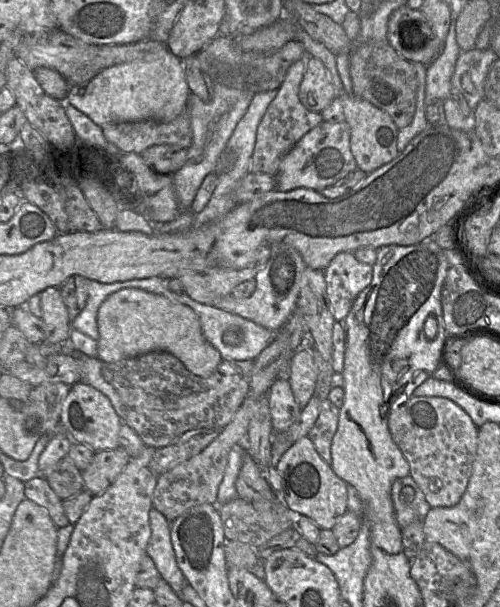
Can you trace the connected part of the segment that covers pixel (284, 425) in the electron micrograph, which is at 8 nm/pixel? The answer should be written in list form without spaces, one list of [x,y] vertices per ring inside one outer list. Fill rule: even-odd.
[[[278,377],[266,395],[275,433],[285,433],[301,412],[287,377]]]

